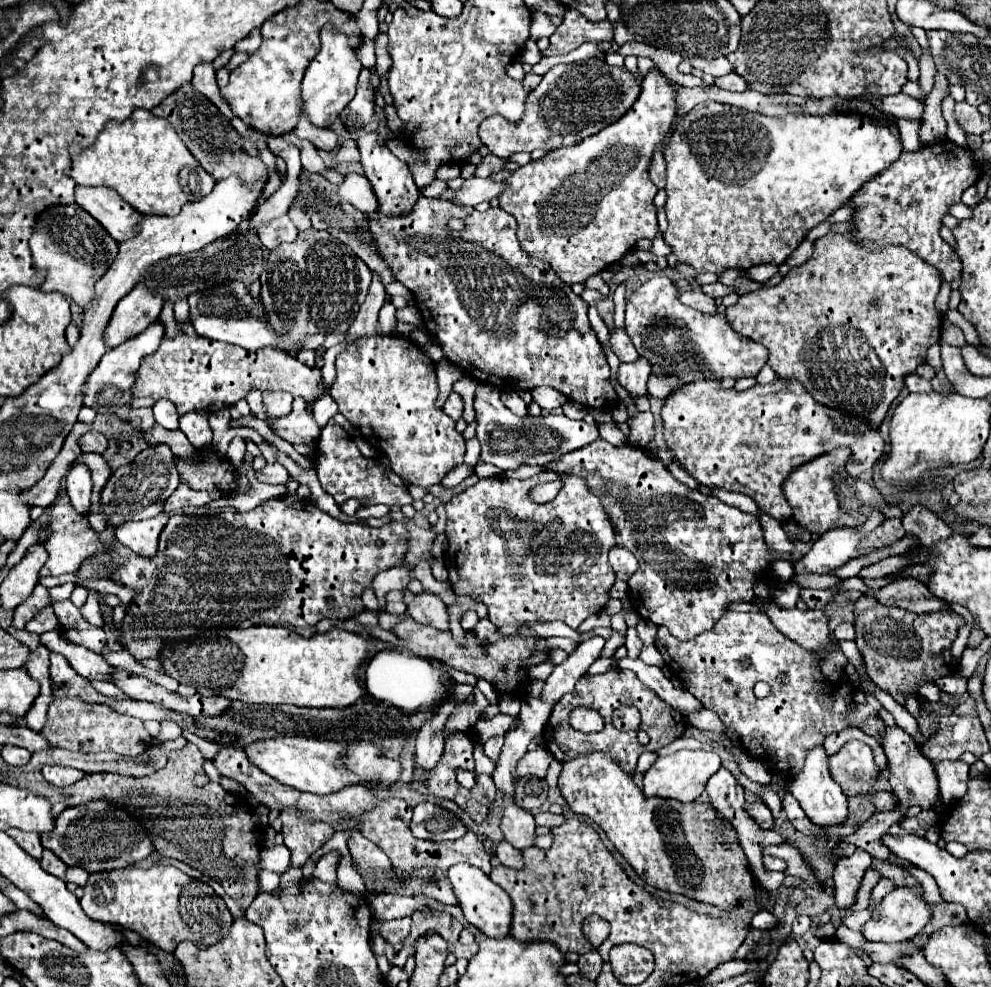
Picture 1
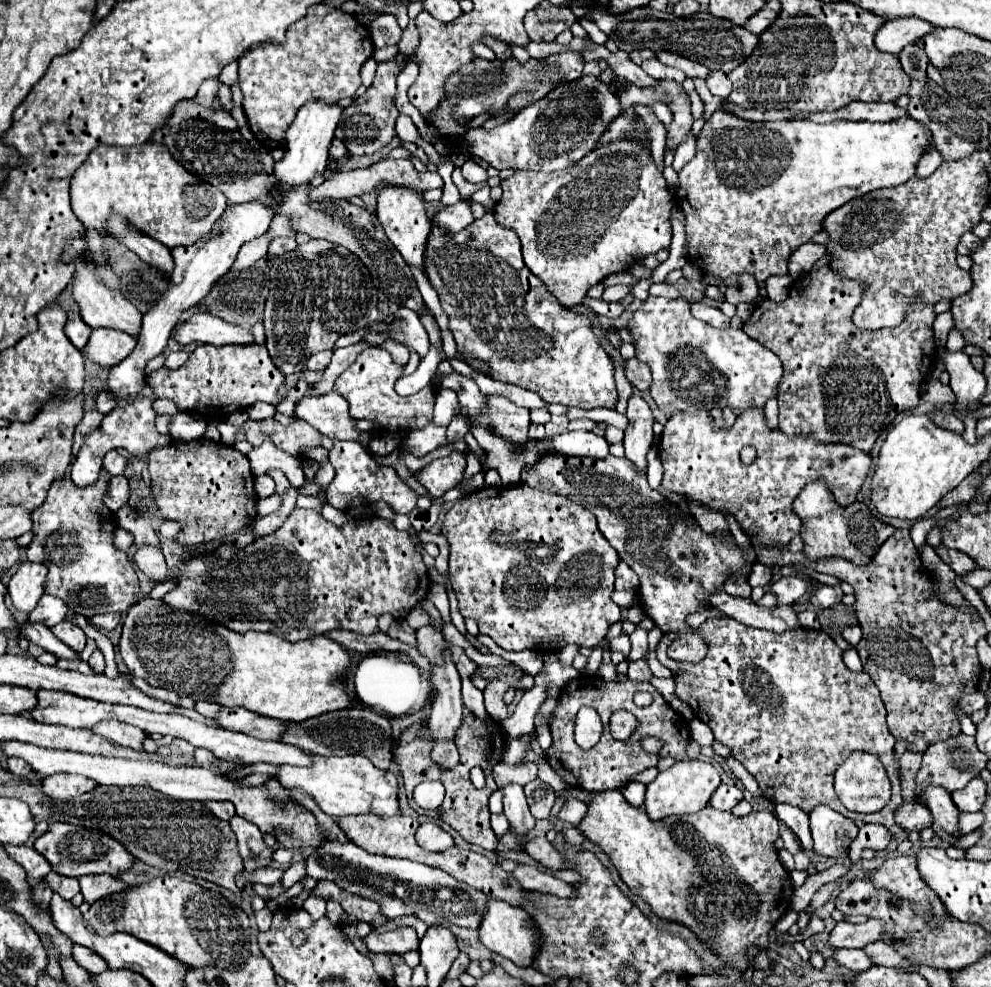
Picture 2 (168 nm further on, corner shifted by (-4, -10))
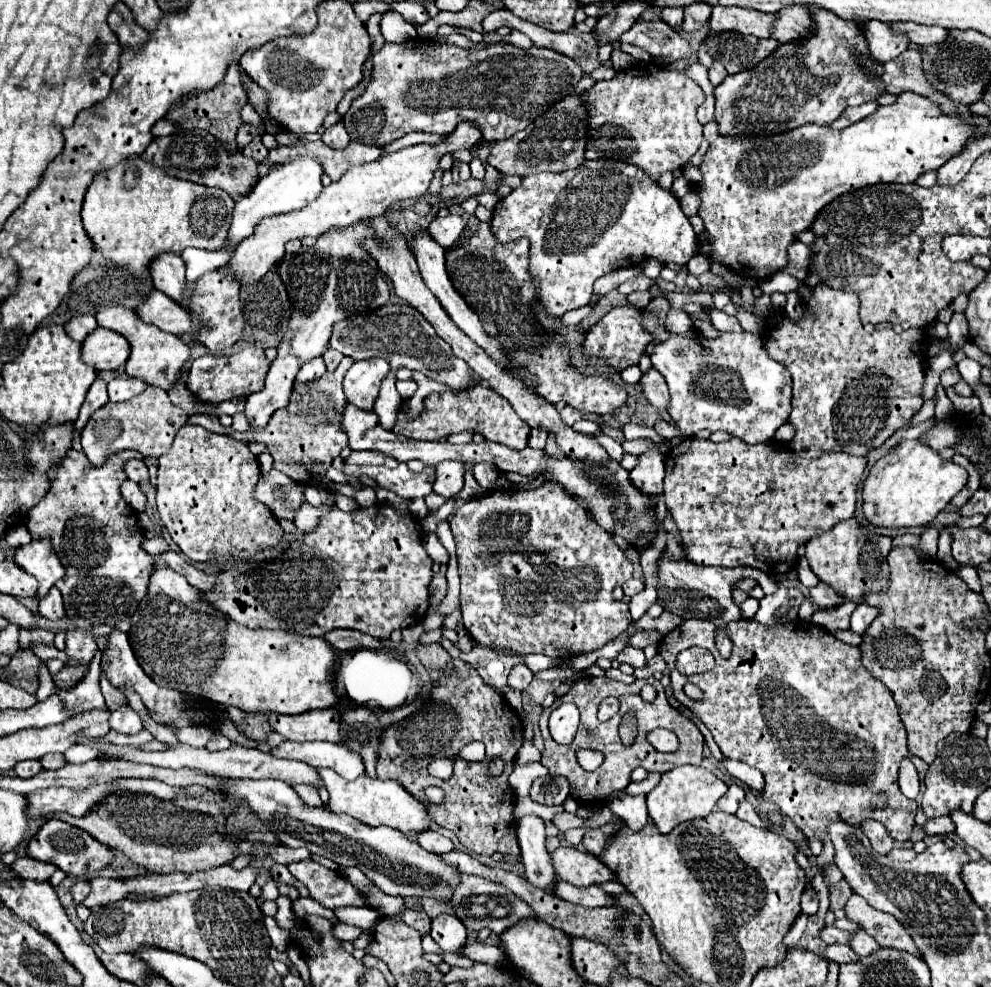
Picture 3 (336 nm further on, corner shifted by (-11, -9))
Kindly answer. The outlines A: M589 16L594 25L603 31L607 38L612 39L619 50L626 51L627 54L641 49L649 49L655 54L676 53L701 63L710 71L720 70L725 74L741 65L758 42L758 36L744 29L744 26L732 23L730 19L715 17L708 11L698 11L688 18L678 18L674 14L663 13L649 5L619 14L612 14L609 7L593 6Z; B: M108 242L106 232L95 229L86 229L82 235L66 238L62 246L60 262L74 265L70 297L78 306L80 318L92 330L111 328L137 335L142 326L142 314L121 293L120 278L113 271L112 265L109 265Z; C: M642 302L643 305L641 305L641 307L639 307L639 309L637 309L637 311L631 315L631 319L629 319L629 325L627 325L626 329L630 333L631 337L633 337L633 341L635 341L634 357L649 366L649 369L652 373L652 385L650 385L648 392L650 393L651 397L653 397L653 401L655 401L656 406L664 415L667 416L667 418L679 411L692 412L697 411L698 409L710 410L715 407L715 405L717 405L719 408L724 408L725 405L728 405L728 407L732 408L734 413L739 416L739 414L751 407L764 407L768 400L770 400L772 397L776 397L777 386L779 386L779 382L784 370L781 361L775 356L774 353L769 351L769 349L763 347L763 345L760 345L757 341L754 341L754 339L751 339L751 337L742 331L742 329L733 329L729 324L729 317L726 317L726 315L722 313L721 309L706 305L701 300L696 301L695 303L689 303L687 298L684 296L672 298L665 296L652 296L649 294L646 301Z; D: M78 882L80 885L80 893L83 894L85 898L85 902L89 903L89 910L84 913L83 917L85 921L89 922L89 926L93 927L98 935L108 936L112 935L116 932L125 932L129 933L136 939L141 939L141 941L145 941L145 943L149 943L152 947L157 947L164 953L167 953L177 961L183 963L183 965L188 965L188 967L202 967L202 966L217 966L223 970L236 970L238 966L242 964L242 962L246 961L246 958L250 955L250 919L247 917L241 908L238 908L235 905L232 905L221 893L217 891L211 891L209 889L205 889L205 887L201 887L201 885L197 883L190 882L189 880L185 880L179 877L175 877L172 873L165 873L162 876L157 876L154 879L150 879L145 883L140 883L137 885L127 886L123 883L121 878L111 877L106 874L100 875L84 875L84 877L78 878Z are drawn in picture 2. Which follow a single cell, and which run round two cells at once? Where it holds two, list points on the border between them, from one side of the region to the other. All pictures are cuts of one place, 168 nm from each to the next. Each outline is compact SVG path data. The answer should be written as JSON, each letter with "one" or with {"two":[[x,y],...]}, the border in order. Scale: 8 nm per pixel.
{"A":"one","B":"one","C":{"two":[[690,303],[689,311],[697,319],[717,328],[727,328],[729,325]]},"D":{"two":[[128,887],[102,896],[90,905]]}}

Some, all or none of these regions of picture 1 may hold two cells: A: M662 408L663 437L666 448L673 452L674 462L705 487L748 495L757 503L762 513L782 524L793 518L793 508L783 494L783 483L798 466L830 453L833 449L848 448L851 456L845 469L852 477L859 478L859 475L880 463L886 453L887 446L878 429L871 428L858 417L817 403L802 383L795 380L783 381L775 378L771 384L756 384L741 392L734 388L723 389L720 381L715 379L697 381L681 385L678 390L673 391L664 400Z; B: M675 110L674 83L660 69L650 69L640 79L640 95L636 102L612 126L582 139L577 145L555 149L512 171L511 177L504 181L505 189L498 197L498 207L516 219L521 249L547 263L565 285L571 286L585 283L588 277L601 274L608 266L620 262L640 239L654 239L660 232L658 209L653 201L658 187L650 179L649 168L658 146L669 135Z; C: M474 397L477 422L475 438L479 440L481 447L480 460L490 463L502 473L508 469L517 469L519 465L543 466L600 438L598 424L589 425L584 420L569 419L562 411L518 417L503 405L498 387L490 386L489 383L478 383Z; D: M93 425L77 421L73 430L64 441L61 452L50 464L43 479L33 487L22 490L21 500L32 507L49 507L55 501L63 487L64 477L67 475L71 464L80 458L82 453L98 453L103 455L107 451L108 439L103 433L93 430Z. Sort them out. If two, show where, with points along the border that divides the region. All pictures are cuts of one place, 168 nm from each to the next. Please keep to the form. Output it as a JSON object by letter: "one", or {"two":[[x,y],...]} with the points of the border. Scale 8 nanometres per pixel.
{"A":"one","B":"one","C":"one","D":{"two":[[92,430],[89,429],[79,440],[82,452]]}}

